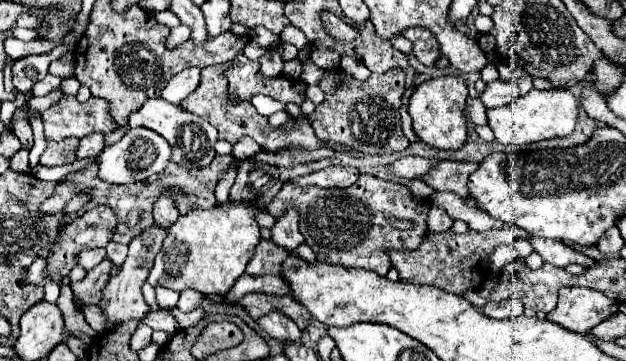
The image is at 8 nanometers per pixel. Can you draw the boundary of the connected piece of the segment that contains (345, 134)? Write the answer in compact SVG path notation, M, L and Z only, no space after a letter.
M400 68L372 74L364 82L344 74L342 70L330 70L320 82L326 98L308 116L308 122L322 142L342 144L362 154L392 154L406 150L410 142L402 132L398 112L404 94L404 78L406 74Z

